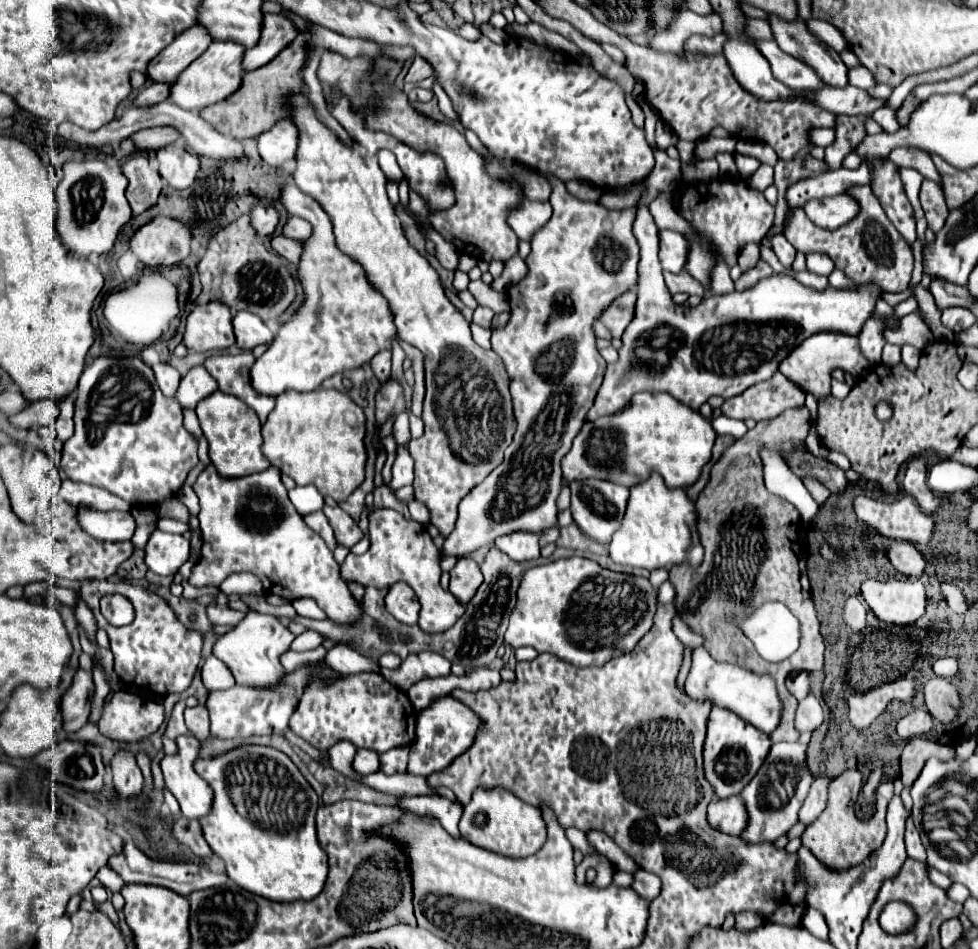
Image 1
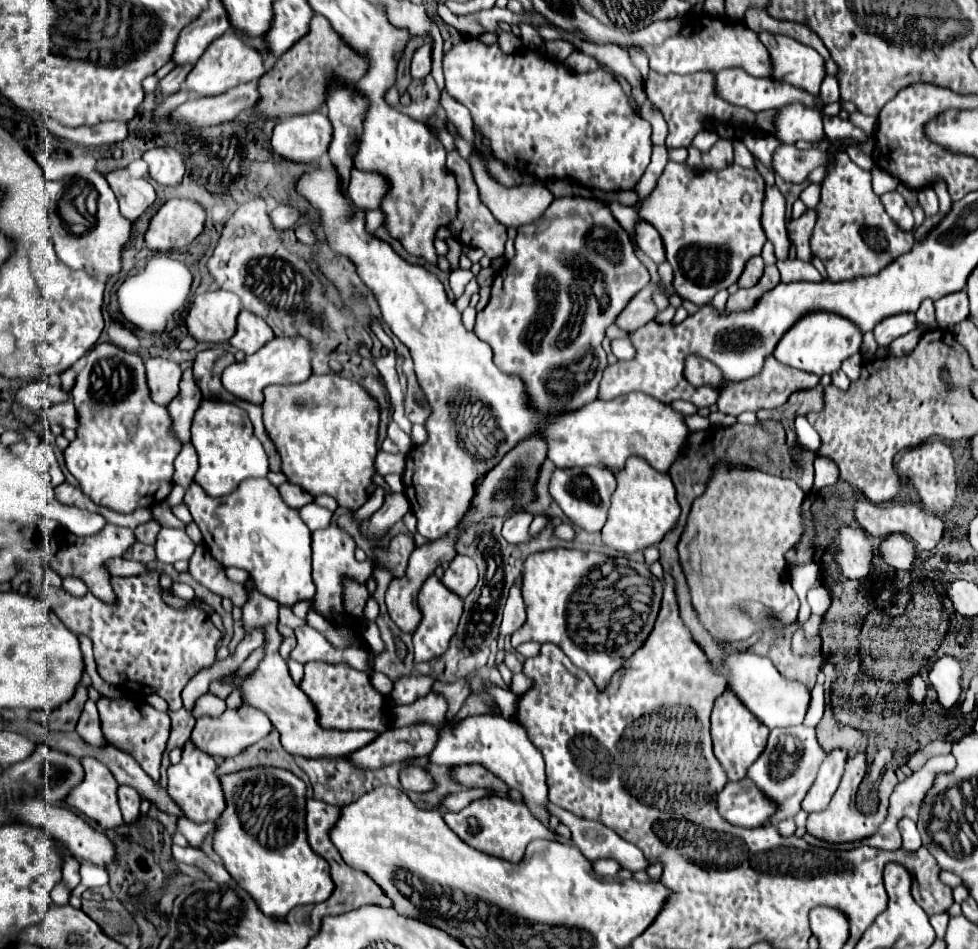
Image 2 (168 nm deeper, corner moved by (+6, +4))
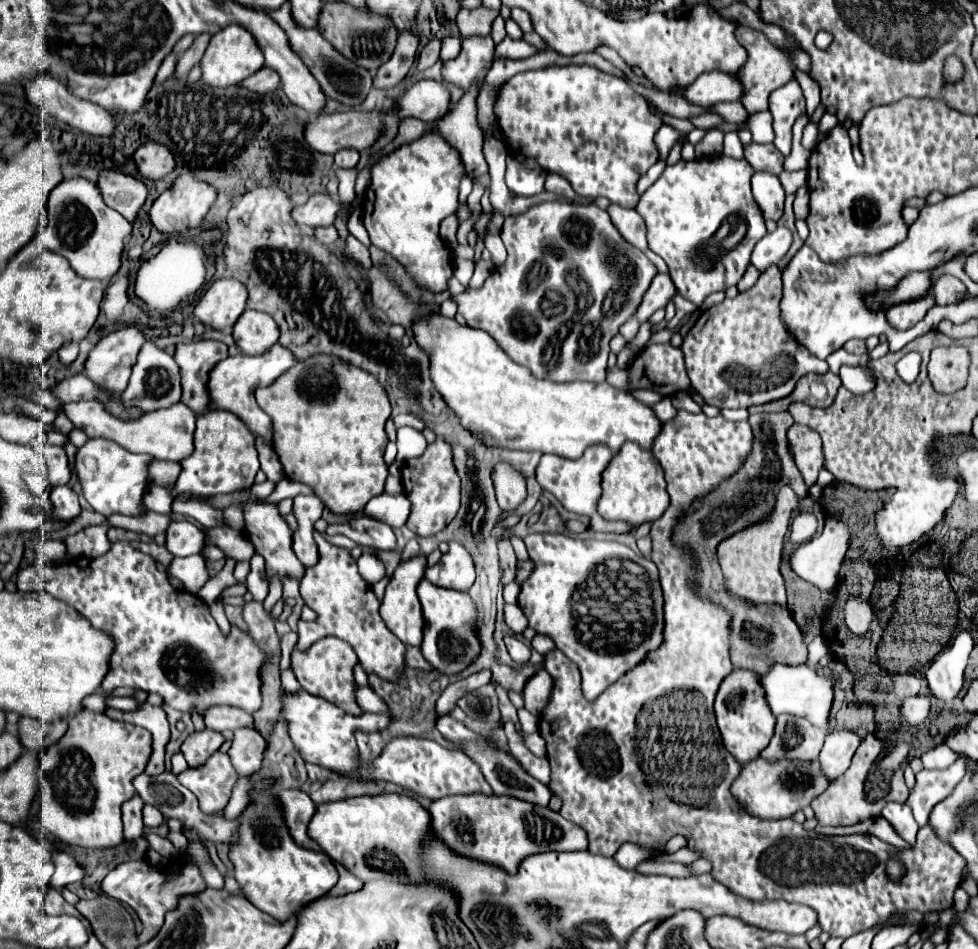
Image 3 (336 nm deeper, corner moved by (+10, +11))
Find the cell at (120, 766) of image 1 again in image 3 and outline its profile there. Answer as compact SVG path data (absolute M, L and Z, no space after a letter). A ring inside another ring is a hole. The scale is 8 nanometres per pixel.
M134 796L122 806L122 818L124 818L124 840L134 842L144 834L144 824L142 824L142 806L144 800L140 796Z

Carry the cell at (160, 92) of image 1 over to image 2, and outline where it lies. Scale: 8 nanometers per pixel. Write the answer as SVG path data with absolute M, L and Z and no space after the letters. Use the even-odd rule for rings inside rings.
M182 65L182 67L172 69L164 79L158 81L158 93L160 95L172 95L172 93L176 93L182 87L182 83L184 83L186 75L190 73L190 69L192 69L192 65Z

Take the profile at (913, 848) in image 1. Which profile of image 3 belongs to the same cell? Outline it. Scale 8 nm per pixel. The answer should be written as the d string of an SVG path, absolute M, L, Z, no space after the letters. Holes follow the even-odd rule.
M888 802L882 810L882 816L894 826L894 830L910 844L916 842L916 832L918 832L918 824L912 816L912 810L908 808L908 804L900 804L900 802Z

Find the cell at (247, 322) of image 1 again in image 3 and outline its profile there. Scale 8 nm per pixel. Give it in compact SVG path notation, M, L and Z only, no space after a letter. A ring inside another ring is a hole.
M244 310L232 328L232 336L244 354L260 356L278 342L280 332L276 322L268 314Z

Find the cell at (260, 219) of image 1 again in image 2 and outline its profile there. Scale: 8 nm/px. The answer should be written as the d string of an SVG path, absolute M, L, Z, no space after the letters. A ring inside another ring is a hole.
M278 205L276 209L268 211L268 217L272 219L272 225L276 227L276 231L284 231L288 227L294 227L298 219L298 211L290 205Z

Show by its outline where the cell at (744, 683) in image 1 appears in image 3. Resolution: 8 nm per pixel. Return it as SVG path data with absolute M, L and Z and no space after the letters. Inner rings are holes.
M774 664L772 670L762 676L762 686L766 690L766 700L774 716L778 714L802 716L802 718L808 718L814 726L828 730L828 718L830 718L830 708L834 700L834 688L832 688L834 680L830 676L824 676L806 664L800 664L800 666Z

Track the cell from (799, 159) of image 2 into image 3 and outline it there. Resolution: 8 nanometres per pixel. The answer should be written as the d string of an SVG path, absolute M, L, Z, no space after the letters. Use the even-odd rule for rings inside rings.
M748 144L744 146L744 158L750 162L754 170L768 170L772 174L782 172L782 162L784 156L776 152L774 144Z

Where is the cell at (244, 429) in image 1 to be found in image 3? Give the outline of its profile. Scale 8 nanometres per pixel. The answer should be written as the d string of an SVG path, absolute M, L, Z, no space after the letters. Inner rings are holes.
M208 410L196 420L194 452L182 460L182 472L176 480L176 492L190 494L194 498L210 498L216 494L232 494L246 490L254 484L254 476L260 470L258 452L254 446L252 432L244 426L236 414L226 410Z

